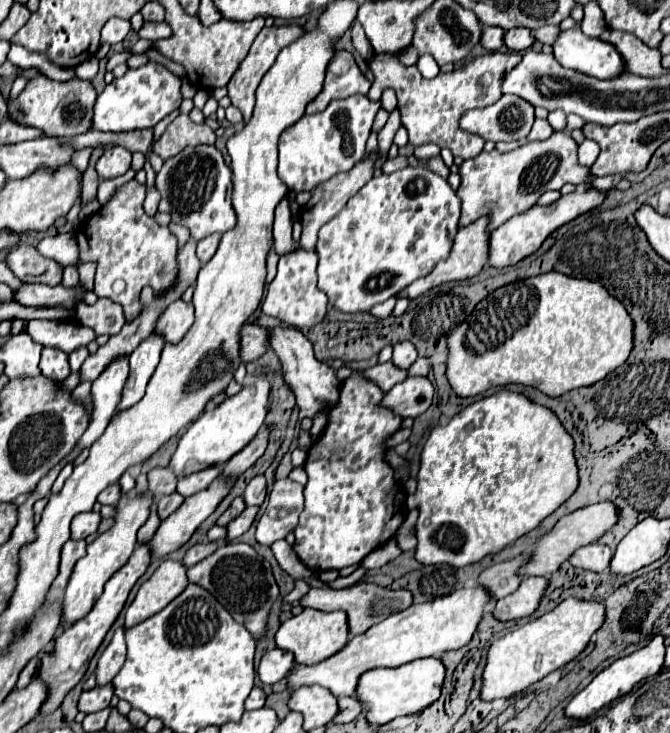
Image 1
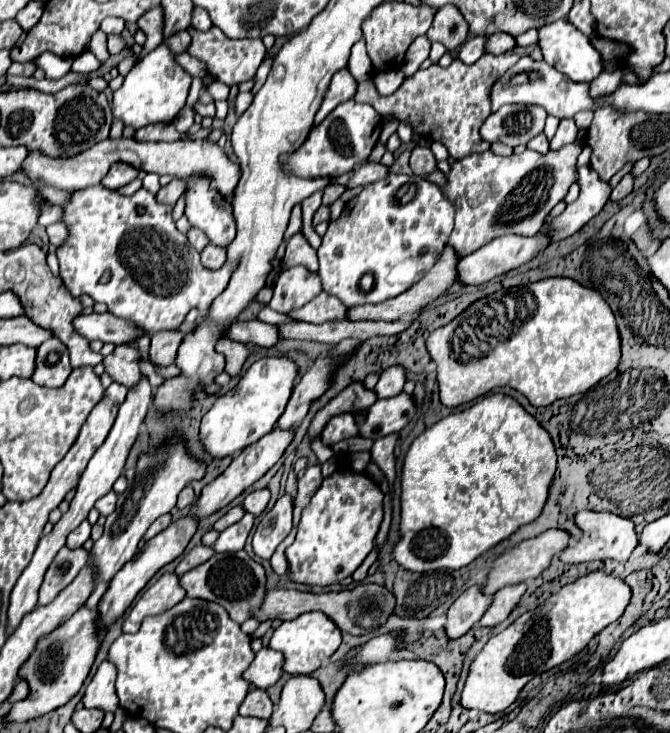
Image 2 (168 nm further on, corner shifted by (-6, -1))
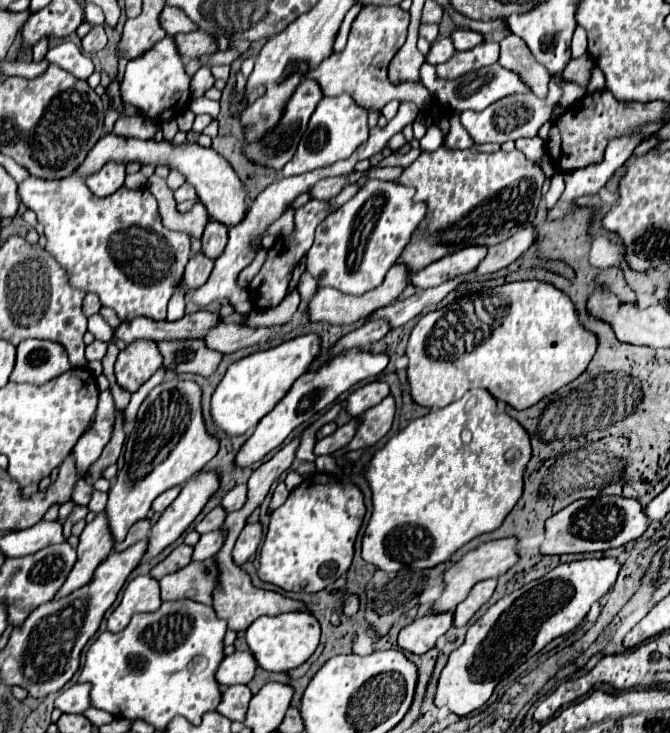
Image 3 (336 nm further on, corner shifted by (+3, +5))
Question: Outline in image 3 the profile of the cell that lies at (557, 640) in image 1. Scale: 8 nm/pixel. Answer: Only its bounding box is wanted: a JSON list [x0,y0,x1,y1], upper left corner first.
[434,557,620,717]

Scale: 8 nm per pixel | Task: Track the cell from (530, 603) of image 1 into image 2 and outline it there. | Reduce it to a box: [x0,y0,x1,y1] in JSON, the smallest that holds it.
[479,583,527,627]

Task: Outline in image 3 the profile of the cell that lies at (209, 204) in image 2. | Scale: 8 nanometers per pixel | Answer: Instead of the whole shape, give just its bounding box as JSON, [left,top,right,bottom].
[202,221,228,261]

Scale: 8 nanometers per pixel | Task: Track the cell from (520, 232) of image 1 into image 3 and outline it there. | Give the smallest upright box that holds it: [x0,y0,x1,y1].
[410,247,486,289]

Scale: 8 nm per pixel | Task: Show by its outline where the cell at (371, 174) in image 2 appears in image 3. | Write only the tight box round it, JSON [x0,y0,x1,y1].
[308,175,348,201]

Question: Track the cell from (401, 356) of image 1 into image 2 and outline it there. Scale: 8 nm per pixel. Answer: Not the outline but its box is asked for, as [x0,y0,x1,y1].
[375,365,405,399]

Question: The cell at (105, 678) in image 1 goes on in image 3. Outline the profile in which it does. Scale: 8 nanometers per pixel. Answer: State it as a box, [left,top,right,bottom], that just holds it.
[54,685,90,713]

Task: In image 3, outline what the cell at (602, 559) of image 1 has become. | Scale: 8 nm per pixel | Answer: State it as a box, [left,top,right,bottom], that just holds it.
[540,495,650,555]

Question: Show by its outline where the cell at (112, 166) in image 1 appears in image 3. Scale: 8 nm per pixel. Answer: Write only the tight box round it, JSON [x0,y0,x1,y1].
[86,161,126,197]

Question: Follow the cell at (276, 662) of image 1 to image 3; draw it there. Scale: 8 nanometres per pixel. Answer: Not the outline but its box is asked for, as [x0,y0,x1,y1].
[214,651,256,687]

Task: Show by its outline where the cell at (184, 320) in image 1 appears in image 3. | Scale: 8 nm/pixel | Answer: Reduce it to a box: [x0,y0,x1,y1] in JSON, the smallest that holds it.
[116,341,162,393]

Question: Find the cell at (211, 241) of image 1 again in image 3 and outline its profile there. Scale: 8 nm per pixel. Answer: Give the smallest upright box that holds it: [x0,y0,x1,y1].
[184,253,214,289]

